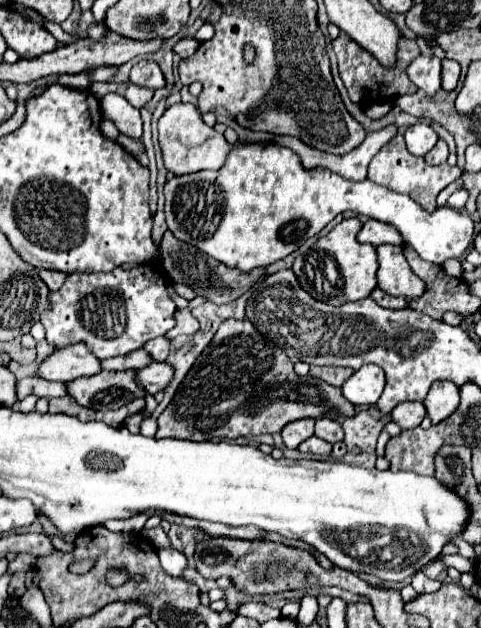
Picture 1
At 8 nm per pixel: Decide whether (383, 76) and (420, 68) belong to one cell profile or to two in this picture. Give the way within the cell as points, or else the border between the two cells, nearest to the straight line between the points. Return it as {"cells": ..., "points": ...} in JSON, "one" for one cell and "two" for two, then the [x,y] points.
{"cells":"two","points":[[418,88],[407,77],[406,70],[407,67],[413,62],[413,59],[415,59],[415,57],[418,57],[418,54],[420,54]]}

